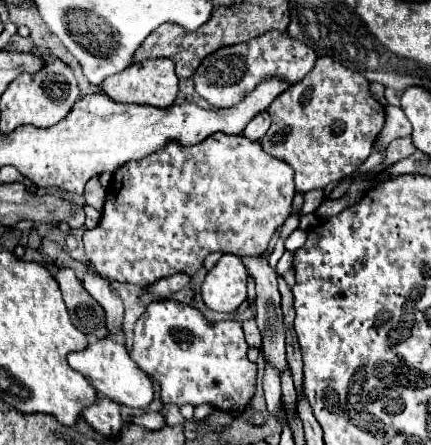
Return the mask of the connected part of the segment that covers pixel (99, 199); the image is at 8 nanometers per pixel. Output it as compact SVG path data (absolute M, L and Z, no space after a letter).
M91 178L85 186L85 204L93 206L97 212L101 212L103 202L105 202L105 190L99 186L97 178Z

